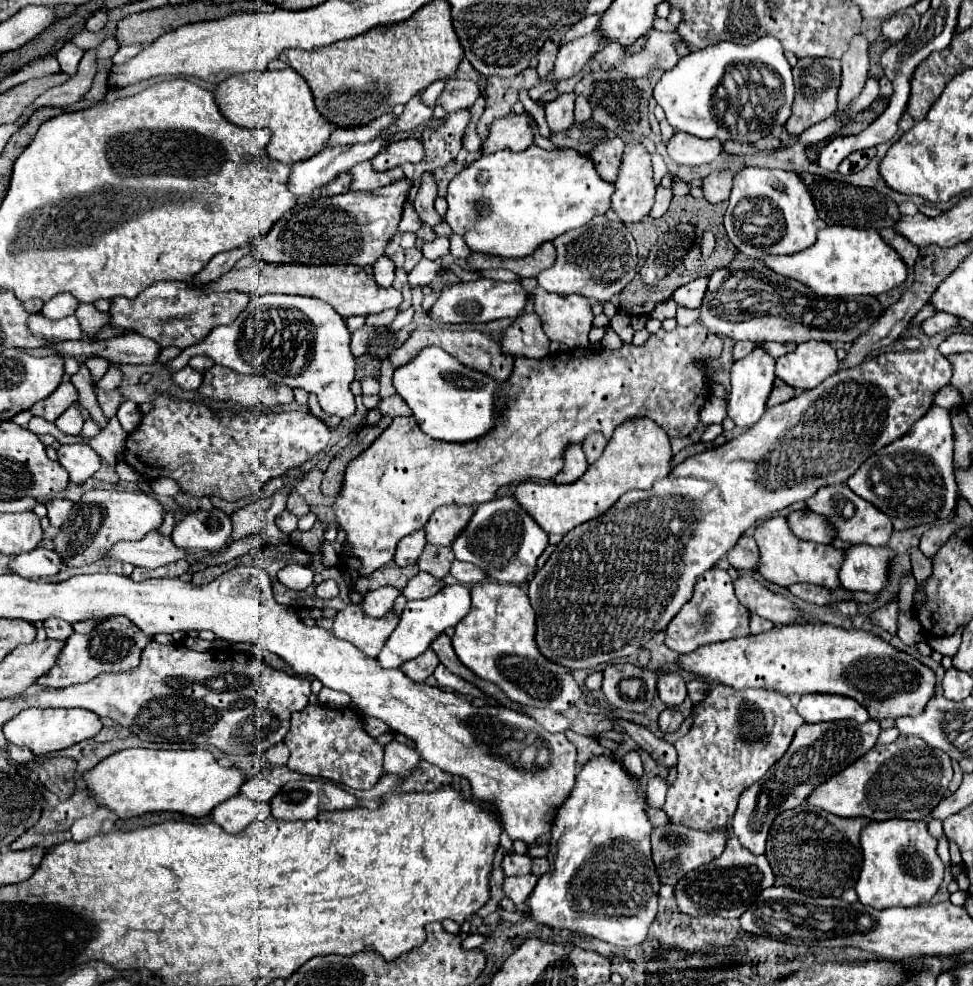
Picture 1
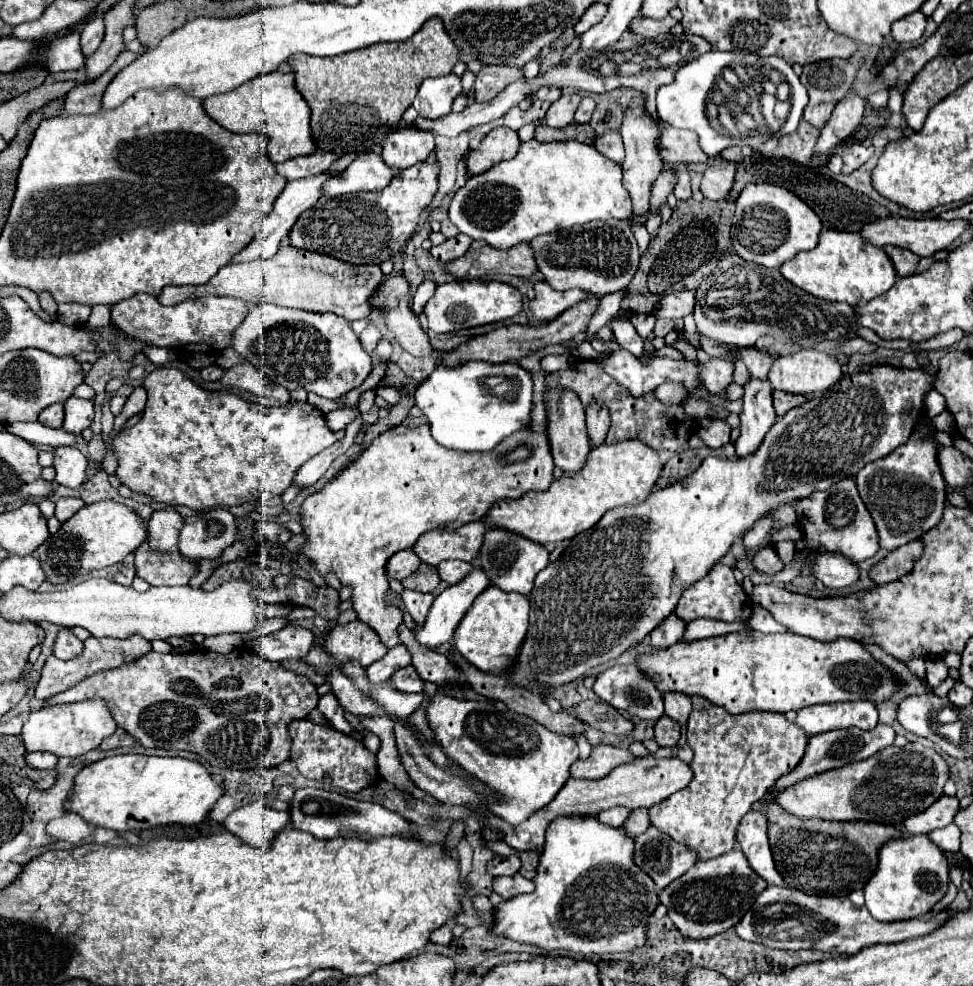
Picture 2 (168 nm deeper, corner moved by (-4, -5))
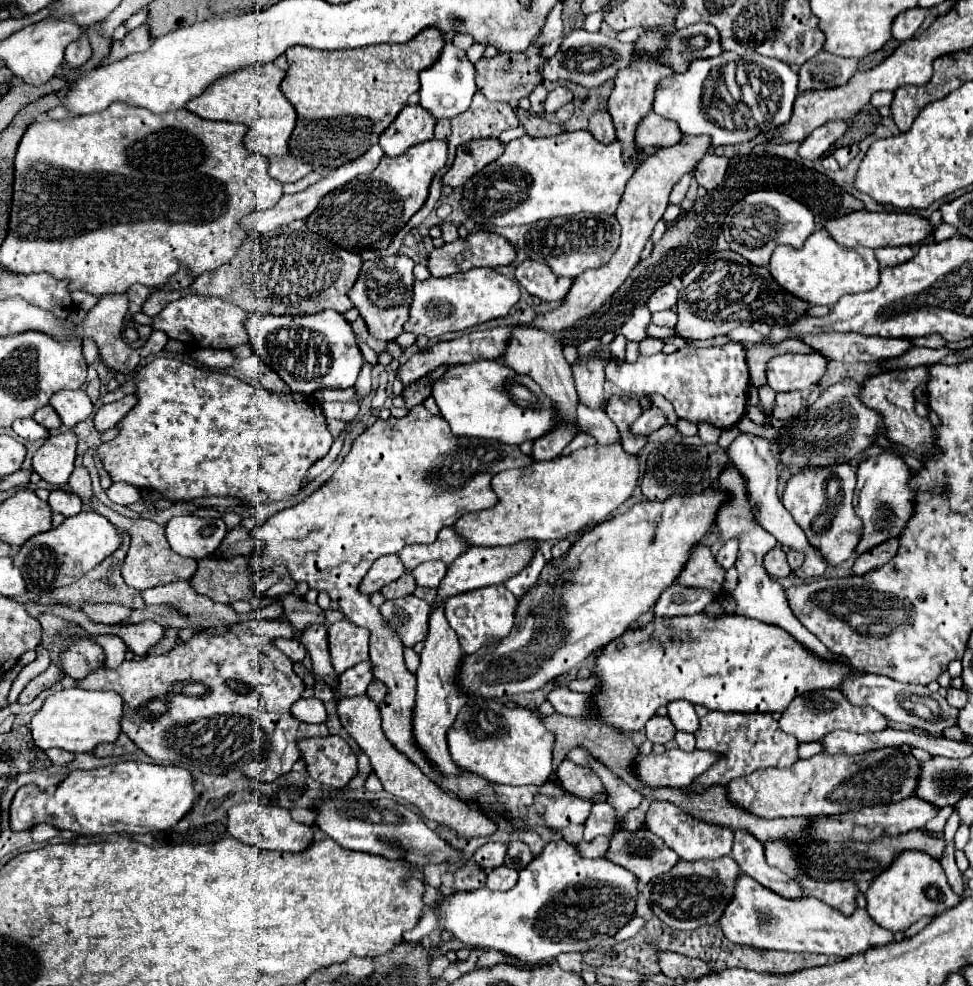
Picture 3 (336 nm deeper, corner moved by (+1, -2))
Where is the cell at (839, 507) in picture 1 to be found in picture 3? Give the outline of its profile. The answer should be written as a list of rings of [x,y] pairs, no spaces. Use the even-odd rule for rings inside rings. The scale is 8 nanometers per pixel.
[[[848,463],[824,467],[824,469],[800,469],[786,481],[786,489],[782,495],[782,505],[794,517],[794,521],[806,533],[810,545],[814,545],[820,557],[828,565],[838,565],[846,561],[854,553],[854,545],[858,545],[858,537],[862,531],[862,521],[858,521],[852,507],[856,473]],[[828,479],[836,481],[836,491],[828,489]]]

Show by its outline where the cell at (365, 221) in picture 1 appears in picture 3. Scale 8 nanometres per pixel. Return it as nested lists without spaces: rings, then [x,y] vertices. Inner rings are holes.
[[[442,139],[418,143],[398,157],[382,157],[370,175],[356,177],[322,197],[318,209],[308,217],[306,227],[322,237],[330,237],[336,245],[350,249],[352,253],[364,249],[386,249],[392,237],[424,205],[430,181],[434,173],[446,165],[446,159],[448,143]]]

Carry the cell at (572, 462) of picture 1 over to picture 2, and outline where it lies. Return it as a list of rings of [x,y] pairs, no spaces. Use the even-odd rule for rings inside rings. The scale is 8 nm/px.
[[[549,392],[545,394],[545,406],[547,406],[547,416],[549,416],[549,440],[551,440],[551,452],[555,464],[563,472],[579,472],[587,456],[591,452],[589,440],[587,440],[587,428],[585,428],[585,408],[579,404],[579,398],[573,392]]]

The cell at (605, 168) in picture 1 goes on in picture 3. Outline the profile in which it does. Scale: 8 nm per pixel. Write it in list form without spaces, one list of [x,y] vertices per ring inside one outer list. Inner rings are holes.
[[[596,111],[590,117],[590,133],[602,143],[610,143],[616,139],[616,129],[608,111]]]

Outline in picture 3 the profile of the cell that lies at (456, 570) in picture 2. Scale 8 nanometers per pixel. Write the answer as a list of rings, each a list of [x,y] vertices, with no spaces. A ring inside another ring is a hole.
[[[428,561],[426,565],[418,565],[416,569],[412,569],[412,575],[414,575],[414,581],[416,581],[418,587],[438,589],[438,583],[446,575],[446,563],[442,563],[442,561]]]

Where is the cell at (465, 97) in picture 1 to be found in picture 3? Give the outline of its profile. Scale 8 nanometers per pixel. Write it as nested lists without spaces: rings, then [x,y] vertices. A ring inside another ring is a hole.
[[[538,33],[530,41],[530,47],[526,51],[522,51],[522,53],[498,53],[498,55],[494,55],[490,59],[482,57],[476,63],[476,69],[478,69],[478,77],[476,77],[478,91],[486,99],[516,103],[522,97],[528,97],[542,83],[542,67],[544,65],[546,65],[546,57],[542,55],[542,35]]]

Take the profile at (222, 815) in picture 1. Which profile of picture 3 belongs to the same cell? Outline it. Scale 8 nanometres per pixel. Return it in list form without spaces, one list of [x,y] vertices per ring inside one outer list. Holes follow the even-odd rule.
[[[240,803],[234,805],[228,811],[228,833],[238,839],[240,843],[256,845],[258,849],[266,851],[290,851],[290,853],[302,853],[312,841],[314,841],[314,829],[304,823],[296,823],[290,817],[288,809],[282,807],[270,807],[260,803]]]

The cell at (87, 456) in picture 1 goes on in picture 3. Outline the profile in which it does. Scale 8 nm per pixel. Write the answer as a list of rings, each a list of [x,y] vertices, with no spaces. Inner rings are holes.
[[[72,431],[50,435],[32,457],[32,469],[48,483],[64,485],[74,471],[78,437]]]

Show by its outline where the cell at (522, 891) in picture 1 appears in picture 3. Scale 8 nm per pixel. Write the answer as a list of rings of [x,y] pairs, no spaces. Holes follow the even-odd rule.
[[[500,865],[488,873],[488,889],[492,891],[508,891],[516,885],[516,881],[518,881],[518,871],[506,865]]]

